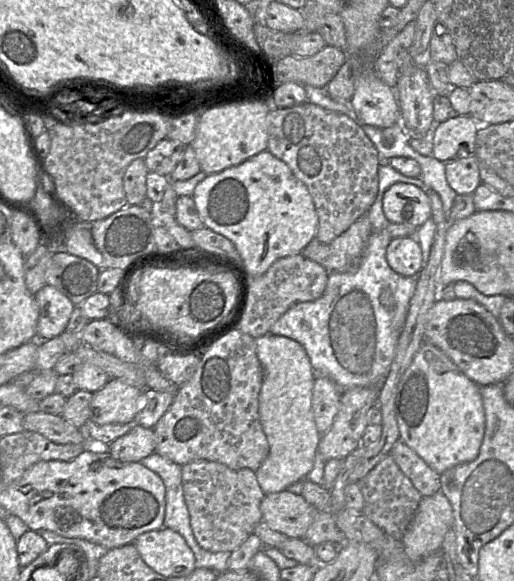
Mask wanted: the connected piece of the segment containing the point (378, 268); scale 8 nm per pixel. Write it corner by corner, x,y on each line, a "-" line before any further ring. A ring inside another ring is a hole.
380,158
380,164
378,167
378,181
379,181
379,183
378,183
378,192
377,192
376,199
367,212
368,218
372,225
372,234
368,238
367,245
363,252
362,261
361,261
361,264
360,264
360,267
358,268
358,270
354,273
330,273
328,276
326,288
320,298
318,298
314,301
301,302
301,303
294,304
272,325
272,327
269,330
269,333
272,335
285,336
285,337
288,337
290,339
297,341
305,349
315,374
319,375
319,376
327,376
328,378
333,380
335,382
335,384
342,390
347,390
347,389
355,388
355,387
368,387
368,386
379,386
380,387
381,386
381,384
383,383
387,374
389,373
390,367
394,360
398,339
399,339
399,336
404,327
406,317
408,314
408,310
410,307
410,301
415,293
416,286
417,286
416,277
406,277
406,276
399,275
398,273
396,273
395,271
393,271
390,268
390,266
388,265
388,263
386,261
387,246
389,245
392,238
389,236
389,234
386,230
386,228
389,224
389,221
386,219
386,217
383,213
382,201
383,201
383,196
384,196
385,191
394,183
413,184
413,185
417,186
418,188
422,189
426,194
427,194
429,187
427,187
419,178
404,176
400,172
396,171
393,167
391,167
388,164
388,160
383,160
381,158
-
384,287
390,288
394,295
395,307
393,310
388,310
380,302
381,290

